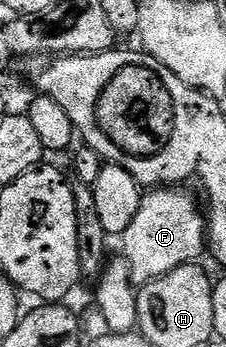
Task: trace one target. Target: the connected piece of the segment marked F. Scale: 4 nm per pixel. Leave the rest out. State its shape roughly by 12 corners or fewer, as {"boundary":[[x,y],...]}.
{"boundary":[[185,186],[141,197],[123,237],[134,285],[207,252],[207,216]]}

